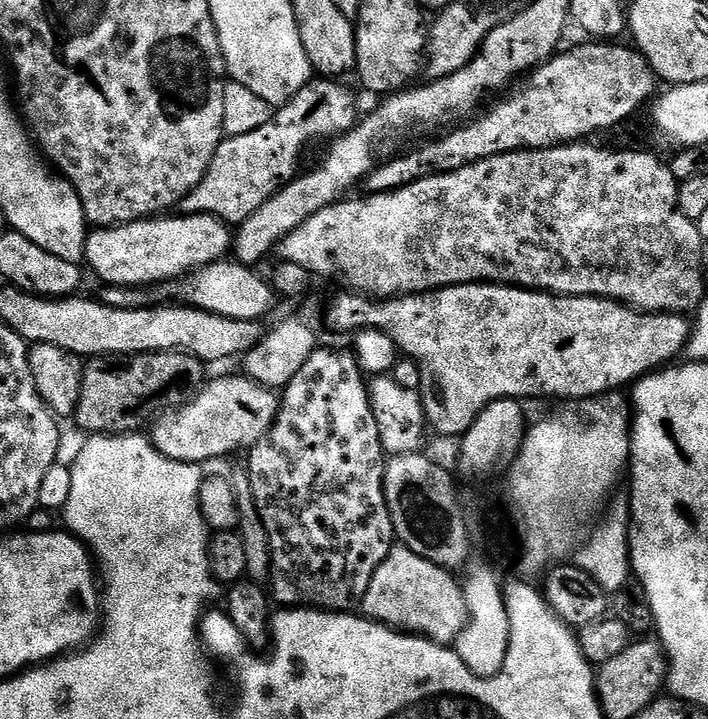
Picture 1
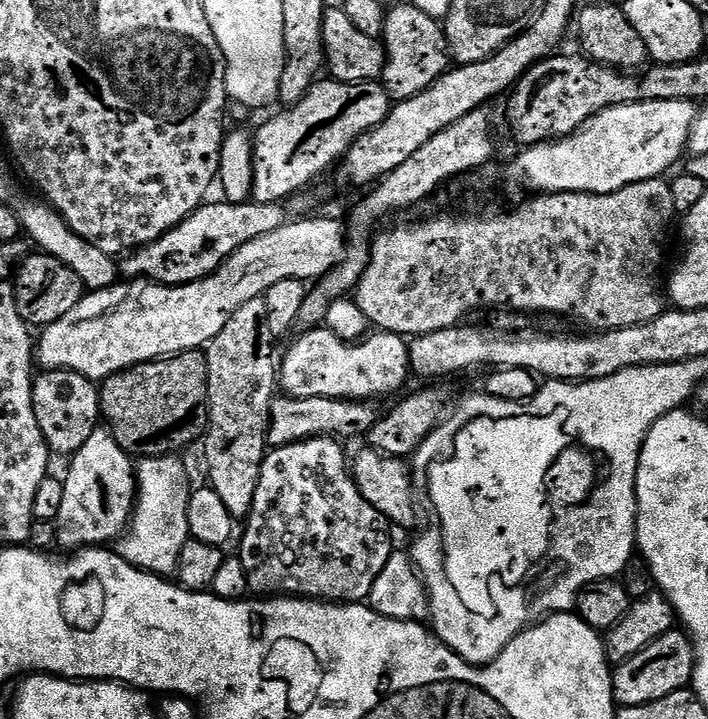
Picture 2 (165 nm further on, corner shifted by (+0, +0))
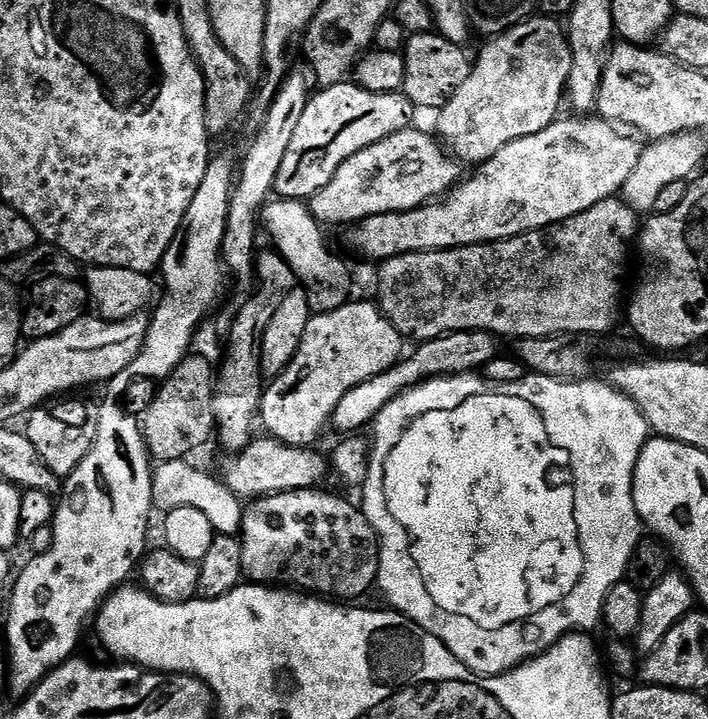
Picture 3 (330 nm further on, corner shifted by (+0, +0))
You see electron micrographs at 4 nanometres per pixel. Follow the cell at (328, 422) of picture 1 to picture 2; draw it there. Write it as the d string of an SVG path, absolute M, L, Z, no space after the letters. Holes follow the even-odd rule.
M314 436L310 440L303 440L297 444L272 448L265 455L262 462L262 474L258 478L258 490L254 490L254 506L243 525L243 527L245 526L244 537L241 538L240 549L238 549L240 561L246 570L246 578L253 593L256 592L264 598L307 598L342 604L364 602L371 597L374 582L378 578L378 574L382 574L382 566L386 566L386 562L391 558L394 551L392 536L388 533L390 522L382 513L374 510L374 506L370 506L370 502L366 502L366 498L362 498L350 471L349 453L344 453L343 447L345 448L345 445L339 439L331 436Z

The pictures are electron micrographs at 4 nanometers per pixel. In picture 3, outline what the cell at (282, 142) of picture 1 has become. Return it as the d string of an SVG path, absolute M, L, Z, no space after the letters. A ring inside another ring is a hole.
M355 82L320 88L309 99L302 122L298 122L298 131L286 150L286 159L278 170L275 195L286 200L307 201L334 178L346 158L358 154L358 150L366 150L366 146L374 146L374 142L382 142L390 134L413 127L412 119L416 115L417 109L400 92L374 94Z

